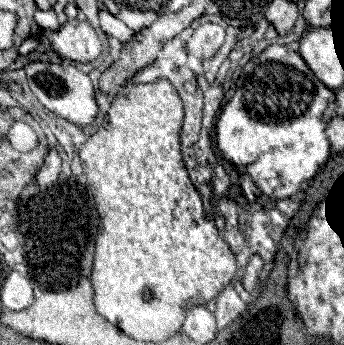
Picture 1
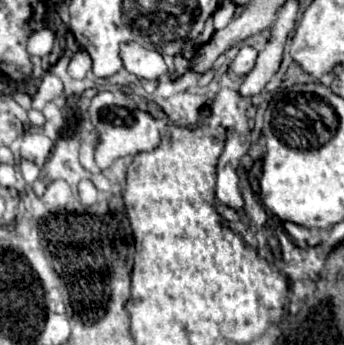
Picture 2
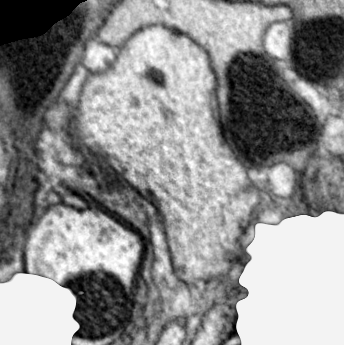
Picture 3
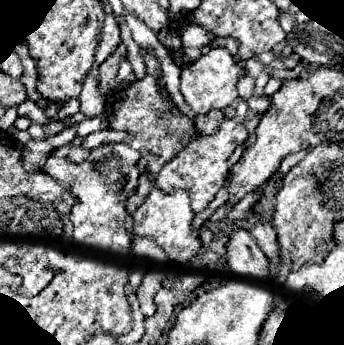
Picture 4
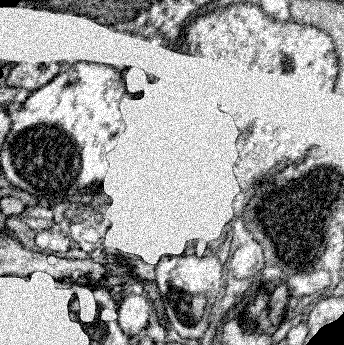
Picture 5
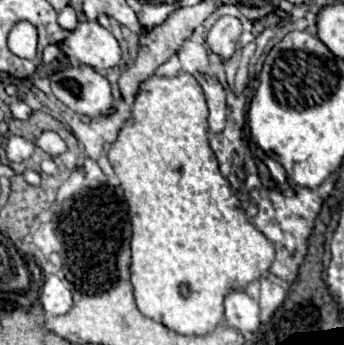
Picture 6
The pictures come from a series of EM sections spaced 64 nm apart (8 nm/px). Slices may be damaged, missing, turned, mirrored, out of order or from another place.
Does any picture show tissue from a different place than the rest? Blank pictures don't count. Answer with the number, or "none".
4

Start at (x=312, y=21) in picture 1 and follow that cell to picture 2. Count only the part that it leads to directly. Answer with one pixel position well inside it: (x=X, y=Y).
(x=343, y=85)

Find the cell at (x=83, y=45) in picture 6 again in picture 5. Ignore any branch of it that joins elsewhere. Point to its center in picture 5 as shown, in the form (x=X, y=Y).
(x=134, y=313)

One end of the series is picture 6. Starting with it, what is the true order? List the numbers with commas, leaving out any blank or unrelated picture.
6, 1, 3, 5, 2

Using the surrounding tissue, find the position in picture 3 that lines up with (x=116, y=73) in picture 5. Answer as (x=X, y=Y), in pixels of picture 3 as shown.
(x=58, y=208)

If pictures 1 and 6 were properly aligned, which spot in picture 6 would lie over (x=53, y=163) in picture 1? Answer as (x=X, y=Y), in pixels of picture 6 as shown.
(x=84, y=167)

